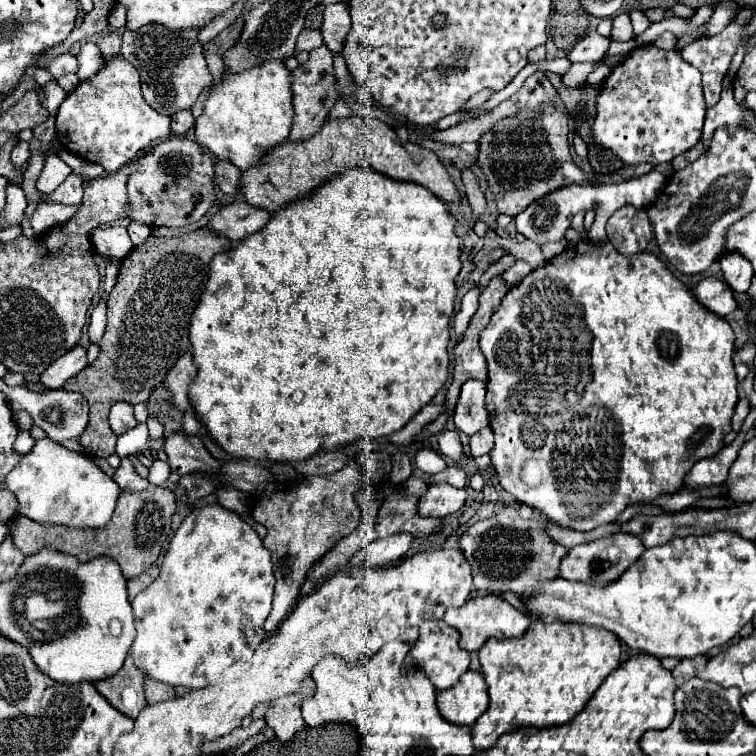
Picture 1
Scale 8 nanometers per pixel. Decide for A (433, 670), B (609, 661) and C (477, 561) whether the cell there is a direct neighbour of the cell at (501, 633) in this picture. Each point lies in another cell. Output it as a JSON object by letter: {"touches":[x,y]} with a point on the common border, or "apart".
{"A":{"touches":[459,635]},"B":{"touches":[507,638]},"C":{"touches":[491,595]}}

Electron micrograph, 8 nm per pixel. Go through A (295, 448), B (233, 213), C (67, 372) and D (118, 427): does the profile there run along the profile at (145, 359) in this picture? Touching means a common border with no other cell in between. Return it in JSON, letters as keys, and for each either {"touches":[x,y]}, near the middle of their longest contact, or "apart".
{"A":{"touches":[203,292]},"B":{"touches":[222,234]},"C":{"touches":[74,375]},"D":{"touches":[121,401]}}

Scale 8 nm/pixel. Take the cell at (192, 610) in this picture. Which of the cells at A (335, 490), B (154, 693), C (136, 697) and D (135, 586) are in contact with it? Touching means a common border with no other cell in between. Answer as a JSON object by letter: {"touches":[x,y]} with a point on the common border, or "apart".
{"A":{"touches":[274,581]},"B":{"touches":[160,681]},"C":{"touches":[137,666]},"D":{"touches":[148,585]}}

